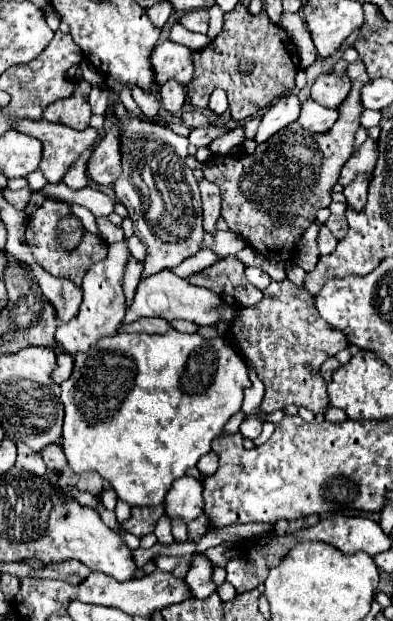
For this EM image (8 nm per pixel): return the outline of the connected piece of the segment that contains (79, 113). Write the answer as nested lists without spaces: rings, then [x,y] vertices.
[[[79,81],[77,83],[77,95],[65,99],[65,101],[55,101],[53,105],[49,105],[49,121],[53,123],[63,123],[71,129],[83,131],[89,125],[91,119],[91,107],[89,103],[83,99],[85,93],[91,91],[91,85],[87,81]]]

